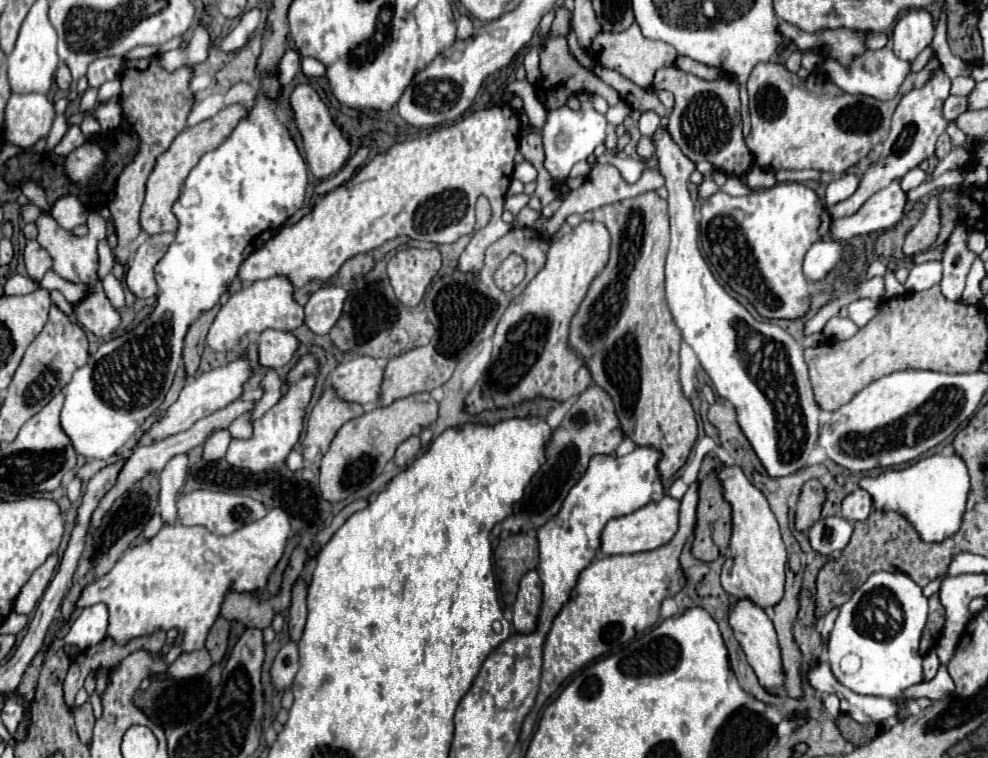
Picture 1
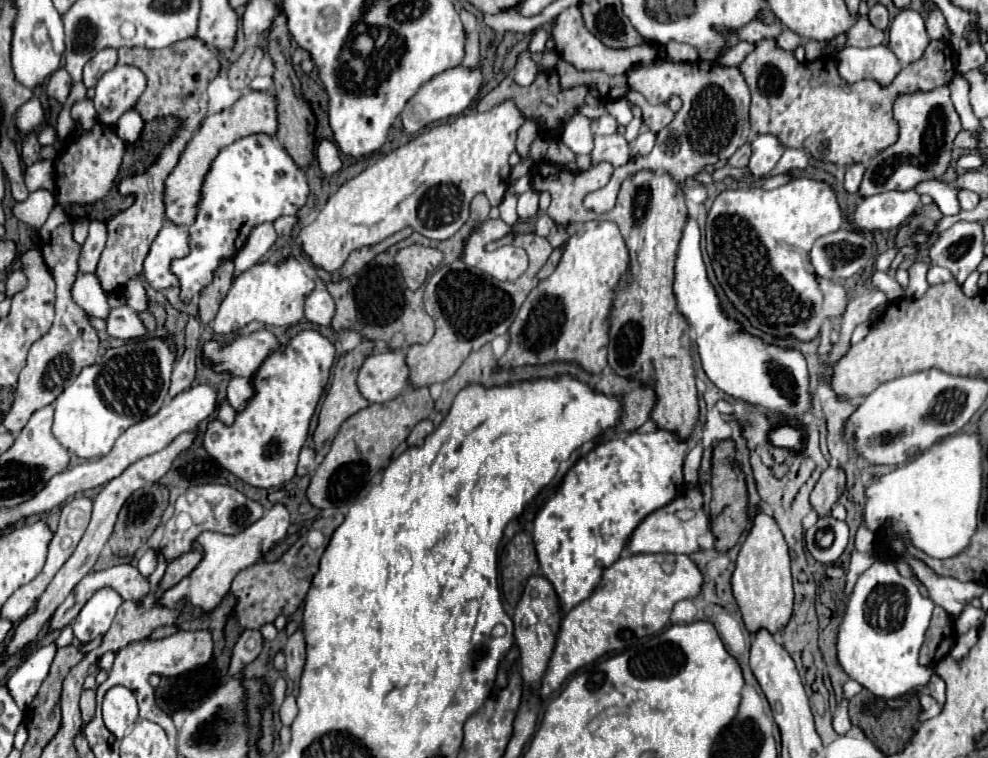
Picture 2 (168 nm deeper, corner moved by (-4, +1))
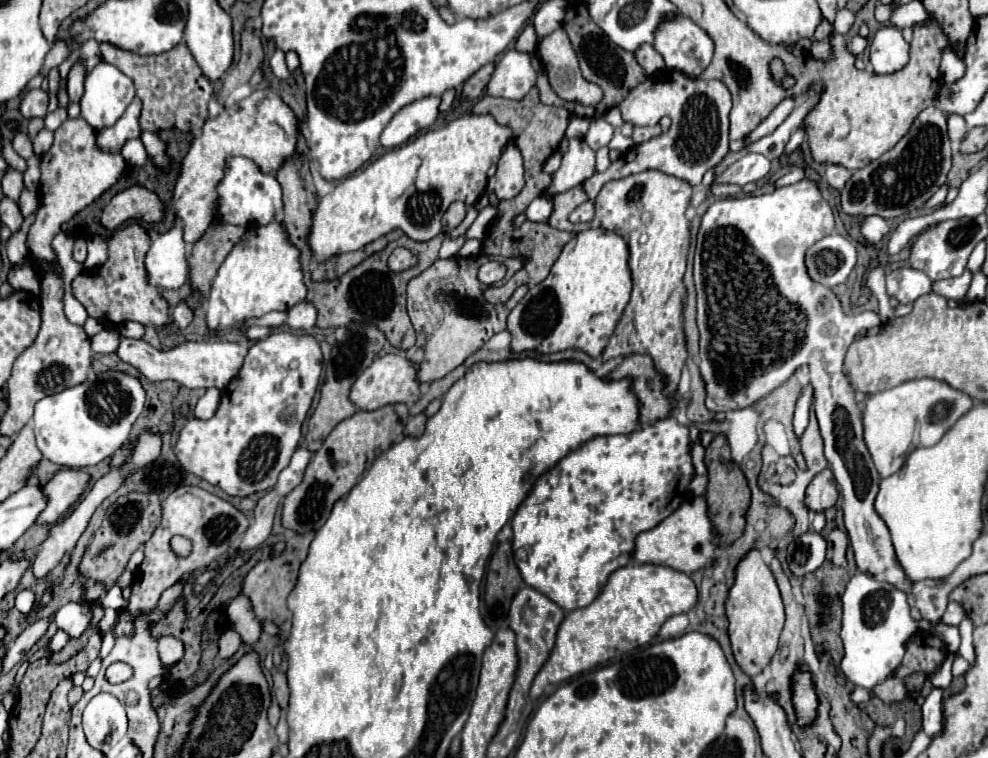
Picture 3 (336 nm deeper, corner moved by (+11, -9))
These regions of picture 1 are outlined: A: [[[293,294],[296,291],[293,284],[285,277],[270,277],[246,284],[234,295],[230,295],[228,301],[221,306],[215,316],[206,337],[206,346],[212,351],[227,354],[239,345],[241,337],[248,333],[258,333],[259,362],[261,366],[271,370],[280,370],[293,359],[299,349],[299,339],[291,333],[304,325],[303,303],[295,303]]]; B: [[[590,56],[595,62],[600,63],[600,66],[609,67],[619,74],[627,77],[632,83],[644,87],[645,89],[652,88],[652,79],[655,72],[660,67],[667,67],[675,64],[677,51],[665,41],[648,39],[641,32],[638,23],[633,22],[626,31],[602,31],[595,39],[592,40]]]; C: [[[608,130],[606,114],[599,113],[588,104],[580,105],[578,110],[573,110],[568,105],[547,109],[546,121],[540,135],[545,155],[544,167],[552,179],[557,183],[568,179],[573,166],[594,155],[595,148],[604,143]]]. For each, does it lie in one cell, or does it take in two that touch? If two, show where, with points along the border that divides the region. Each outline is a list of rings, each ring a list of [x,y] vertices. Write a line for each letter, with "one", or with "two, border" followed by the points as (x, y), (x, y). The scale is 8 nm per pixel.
A: two, border (290, 332), (288, 330), (267, 328), (259, 333)
B: one
C: one

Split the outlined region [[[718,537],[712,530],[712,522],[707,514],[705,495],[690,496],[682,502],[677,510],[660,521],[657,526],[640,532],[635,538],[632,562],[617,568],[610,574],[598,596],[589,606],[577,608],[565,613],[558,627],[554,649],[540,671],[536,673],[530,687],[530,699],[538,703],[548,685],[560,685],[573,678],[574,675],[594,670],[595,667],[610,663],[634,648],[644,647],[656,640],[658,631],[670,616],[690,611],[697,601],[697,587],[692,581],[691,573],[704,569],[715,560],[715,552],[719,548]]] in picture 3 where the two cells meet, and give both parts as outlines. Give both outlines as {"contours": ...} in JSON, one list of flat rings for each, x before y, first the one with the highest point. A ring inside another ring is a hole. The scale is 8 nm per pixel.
{"contours":[[[705,495,690,496,657,526,636,536,632,562,668,566,691,575,715,560,715,552,719,548,717,543,718,537,713,533,707,514]],[[631,562,627,566,617,568,610,574,608,581,604,583,598,596,589,606,565,613,557,630,554,649,550,651,548,659,536,673,531,684,530,699,538,703,542,700,542,695,548,685,560,685,569,681,574,675,608,664,634,648,649,645,656,640,658,631,668,617,690,611,696,605,696,601,697,587,689,574,668,568,668,566,646,563]]]}

